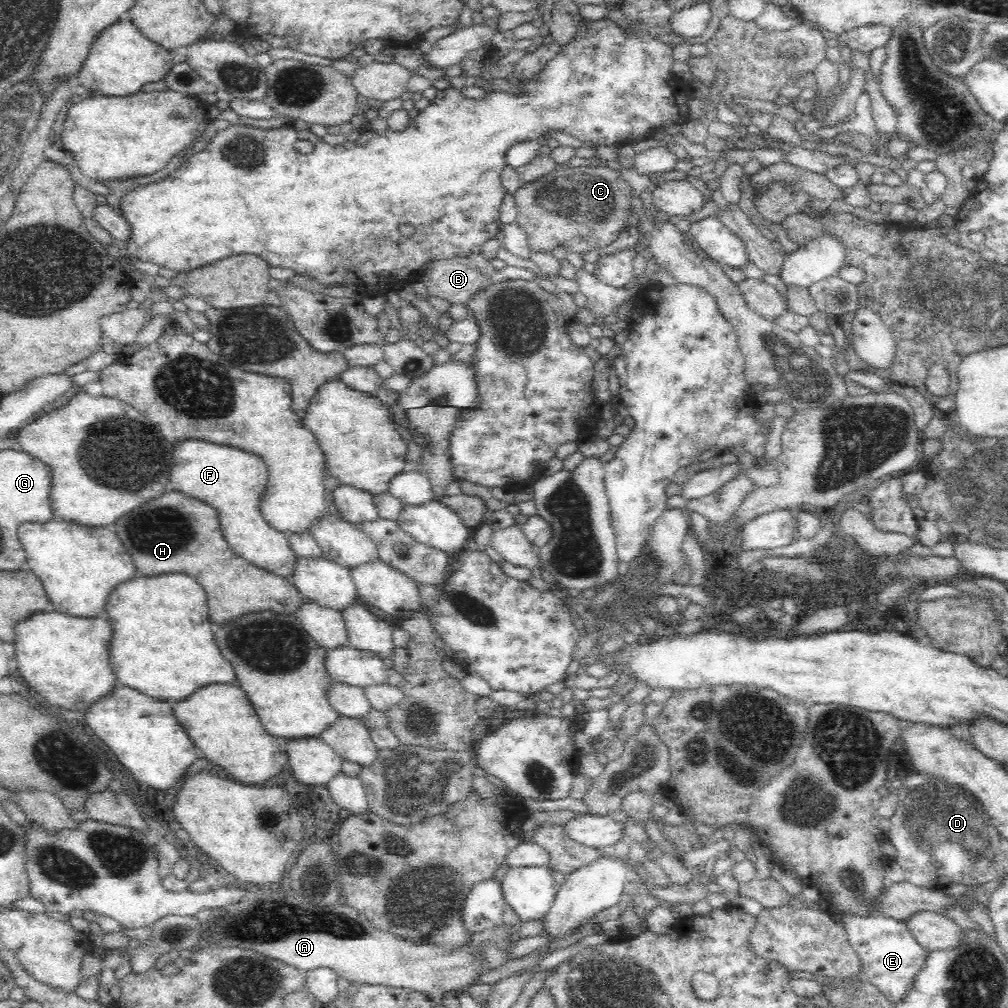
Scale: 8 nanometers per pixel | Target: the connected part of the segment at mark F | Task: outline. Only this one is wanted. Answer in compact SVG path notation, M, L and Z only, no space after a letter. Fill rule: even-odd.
M184 441L175 444L173 451L174 466L169 476L172 490L216 507L222 534L240 558L290 580L295 574L297 554L283 533L274 530L261 513L269 479L266 463L260 457L244 454L242 450L212 446L208 442Z

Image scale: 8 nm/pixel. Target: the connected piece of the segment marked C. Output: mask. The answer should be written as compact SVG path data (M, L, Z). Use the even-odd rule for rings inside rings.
M565 164L535 183L520 187L514 196L517 205L516 225L524 232L529 250L534 254L550 253L561 246L568 253L584 255L610 245L628 228L627 209L631 192L630 184L622 179L619 171L597 165L581 173Z

